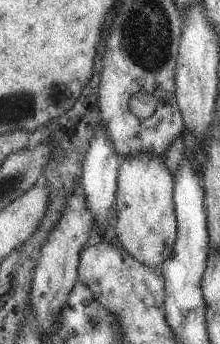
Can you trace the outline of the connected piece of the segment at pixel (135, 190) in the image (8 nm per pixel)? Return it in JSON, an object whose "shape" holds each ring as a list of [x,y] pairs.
{"shape":[[[139,153],[120,161],[114,200],[116,216],[110,237],[143,266],[159,267],[171,254],[176,239],[172,188],[172,174],[165,168],[161,156]]]}

